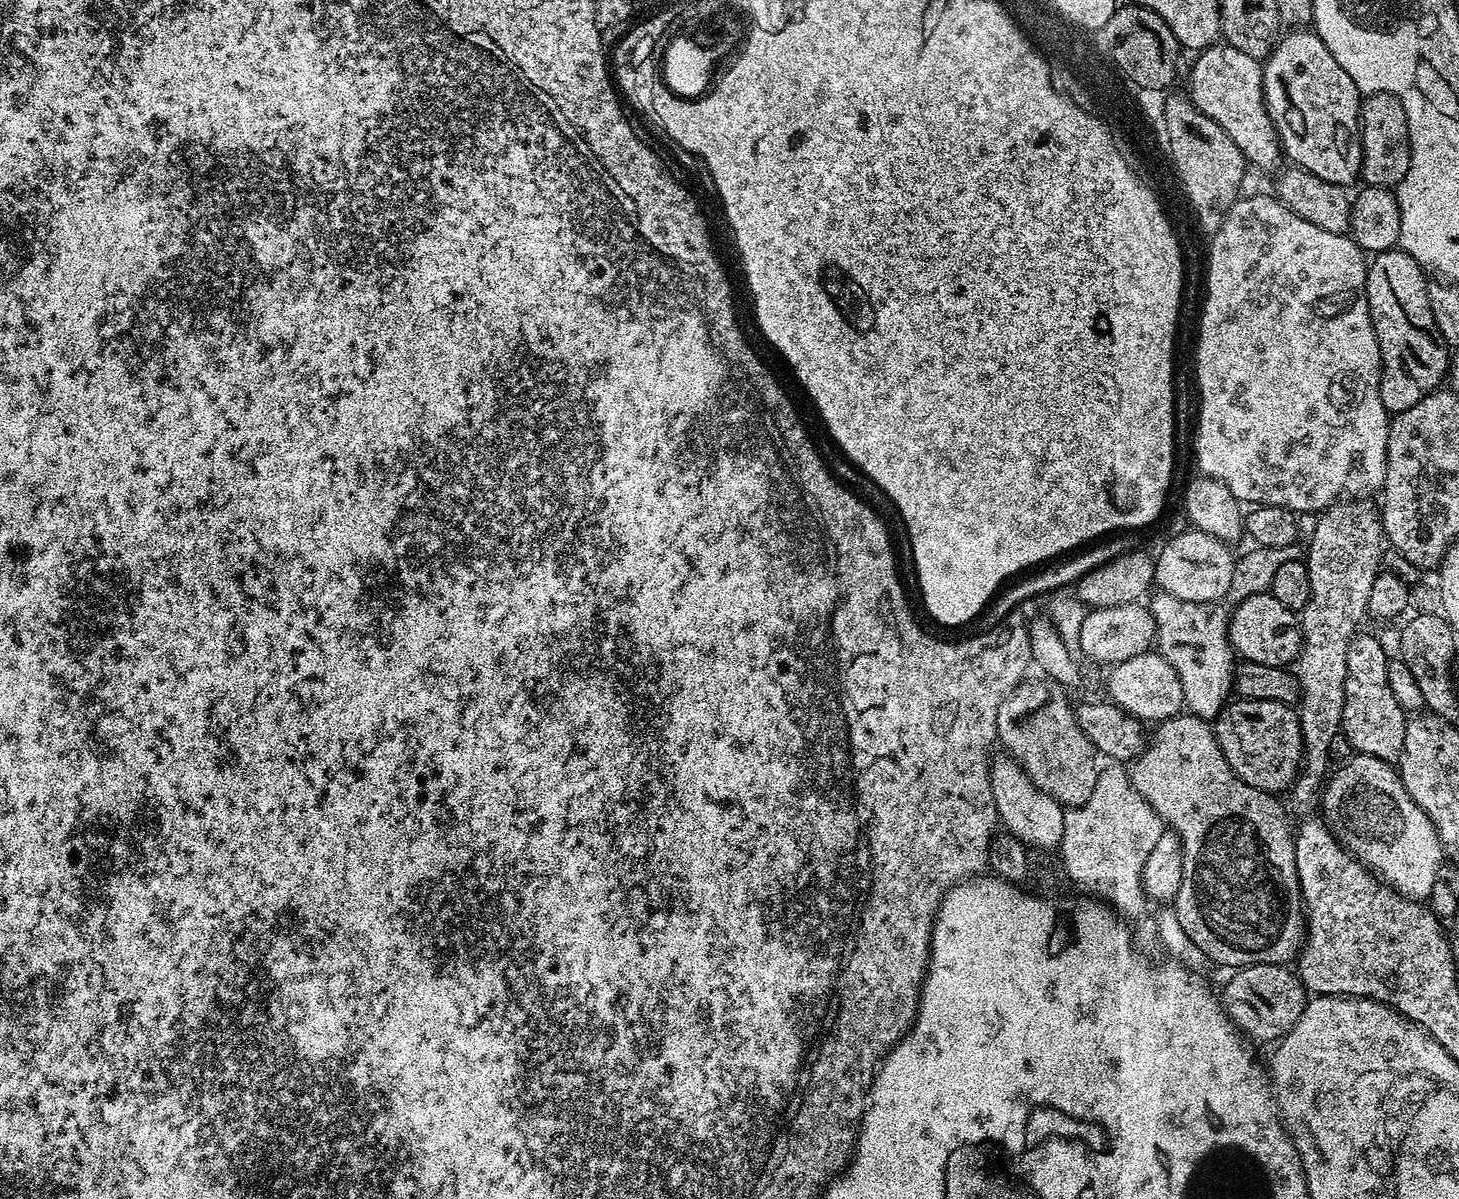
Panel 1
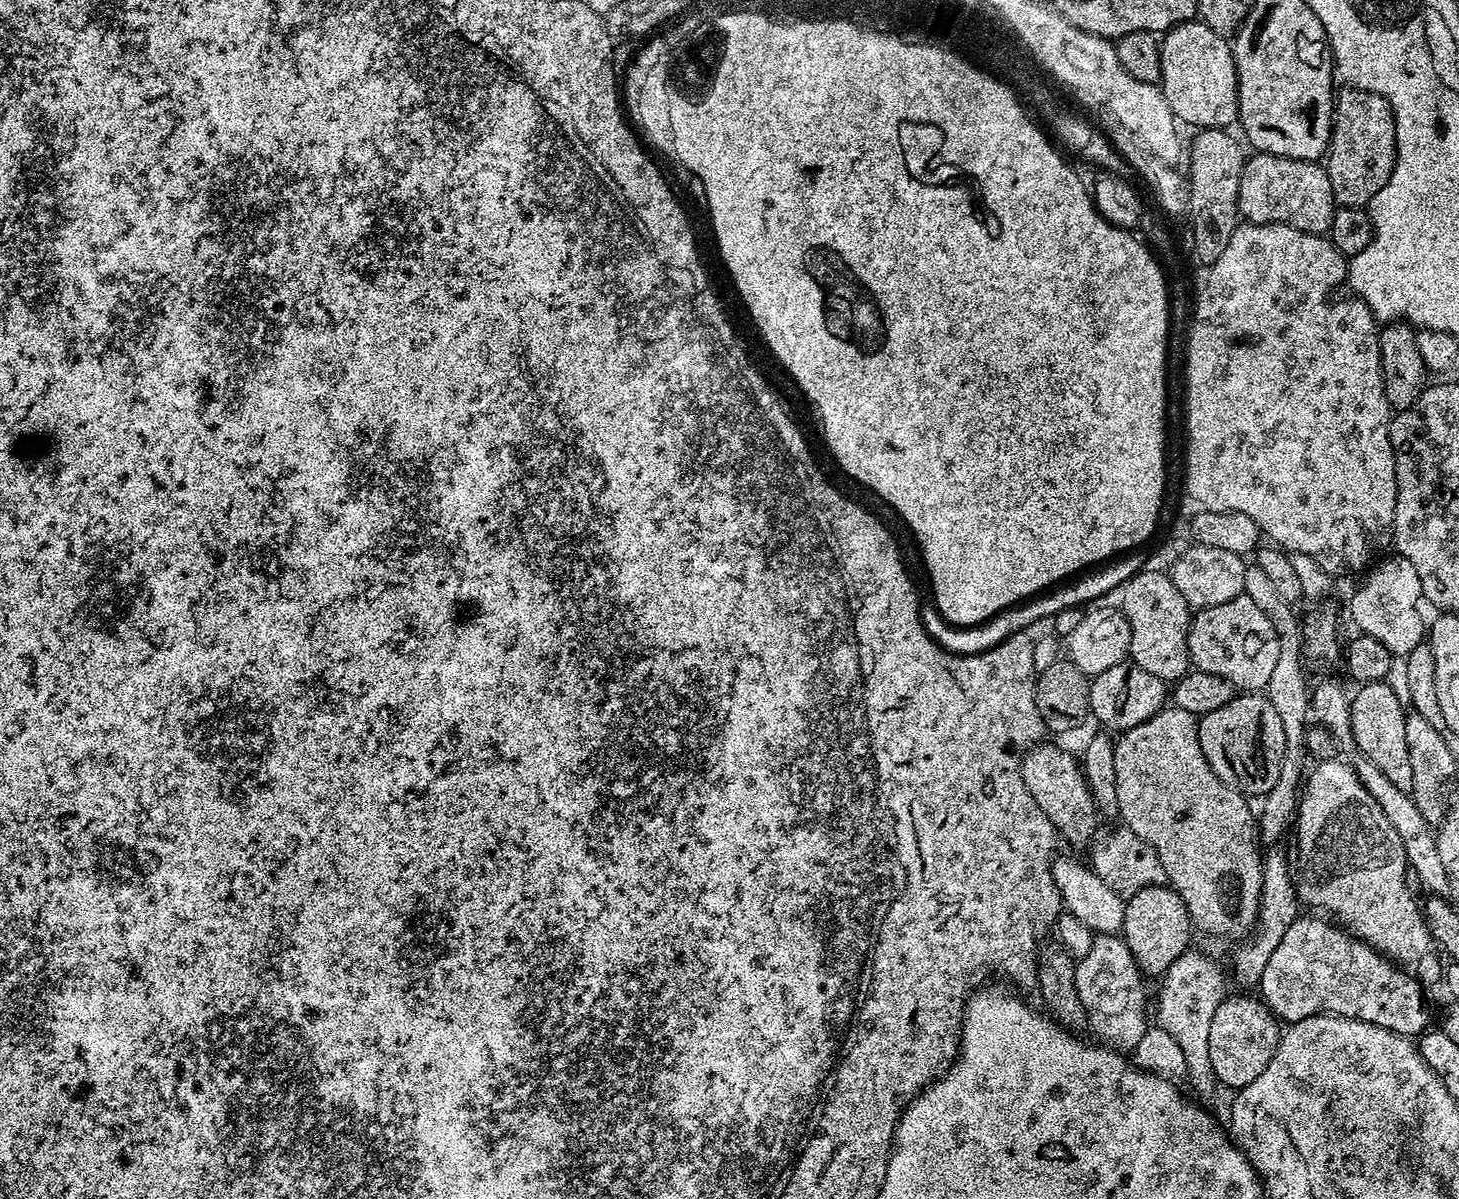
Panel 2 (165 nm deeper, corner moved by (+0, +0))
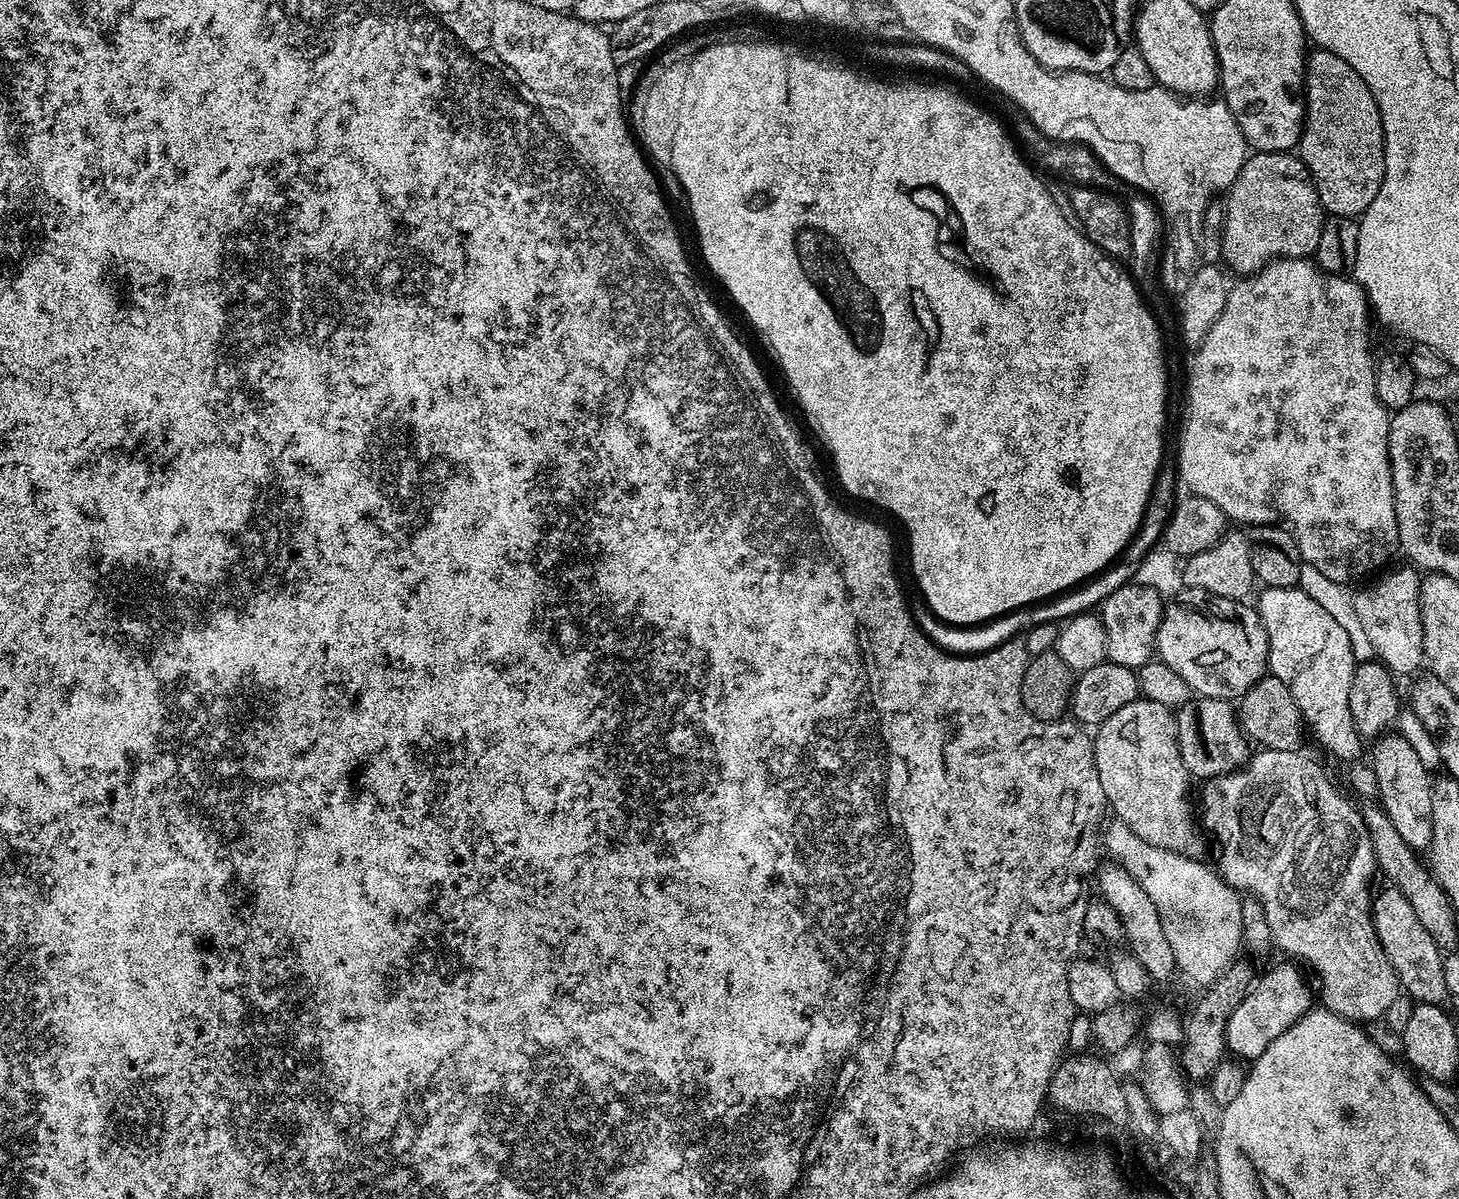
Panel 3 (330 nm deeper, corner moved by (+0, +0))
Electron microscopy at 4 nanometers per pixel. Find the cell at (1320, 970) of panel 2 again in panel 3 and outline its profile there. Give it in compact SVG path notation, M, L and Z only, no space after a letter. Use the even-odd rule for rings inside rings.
M1284 962L1288 964L1276 964L1264 977L1257 979L1252 987L1242 998L1242 1002L1238 1002L1238 1006L1234 1006L1234 1014L1230 1014L1230 1018L1226 1022L1226 1038L1224 1039L1227 1051L1232 1052L1233 1057L1239 1058L1244 1062L1257 1060L1266 1050L1266 1046L1270 1046L1270 1042L1274 1042L1274 1038L1278 1038L1278 1034L1286 1034L1286 1030L1290 1030L1290 1026L1294 1026L1294 1022L1298 1022L1313 1007L1314 992L1304 985L1304 976L1295 968L1297 965L1292 962Z

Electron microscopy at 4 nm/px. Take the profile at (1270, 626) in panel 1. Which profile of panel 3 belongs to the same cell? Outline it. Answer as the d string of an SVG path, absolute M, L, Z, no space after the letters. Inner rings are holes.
M1183 587L1165 603L1164 613L1156 635L1155 655L1163 664L1170 666L1180 677L1186 678L1186 686L1192 688L1197 697L1209 696L1229 702L1240 697L1268 672L1268 639L1260 613L1251 603L1222 598L1206 590Z

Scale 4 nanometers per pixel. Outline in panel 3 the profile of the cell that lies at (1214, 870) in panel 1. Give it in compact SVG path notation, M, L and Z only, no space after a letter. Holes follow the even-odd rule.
M1143 698L1129 702L1127 706L1122 706L1122 710L1110 714L1106 722L1098 725L1094 732L1092 749L1094 762L1098 766L1098 782L1102 782L1102 794L1106 794L1108 808L1115 819L1126 822L1135 834L1154 847L1180 852L1183 856L1193 858L1201 855L1202 832L1194 819L1193 801L1192 804L1188 801L1190 777L1176 745L1176 717L1173 709Z

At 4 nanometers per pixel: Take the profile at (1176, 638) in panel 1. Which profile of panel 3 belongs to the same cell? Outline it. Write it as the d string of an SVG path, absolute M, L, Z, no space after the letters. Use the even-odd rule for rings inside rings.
M1135 582L1123 584L1118 590L1114 590L1114 594L1104 599L1104 603L1099 605L1098 615L1106 630L1107 659L1111 663L1135 670L1153 659L1156 635L1165 603L1163 595L1150 586Z

